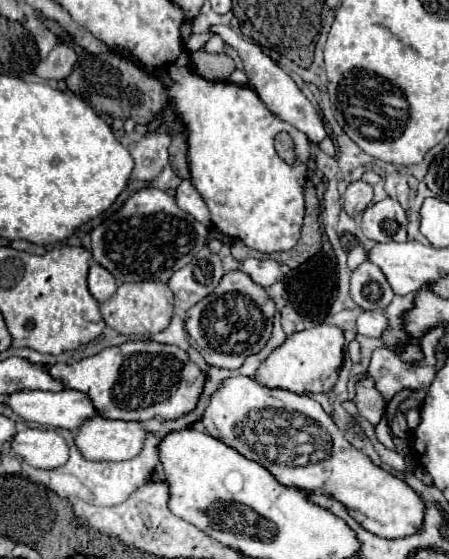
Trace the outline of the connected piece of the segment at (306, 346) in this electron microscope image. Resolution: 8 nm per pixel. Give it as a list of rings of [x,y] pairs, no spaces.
[[[315,325],[289,335],[255,371],[255,381],[265,387],[279,387],[299,395],[331,391],[343,365],[343,331],[335,325]]]

